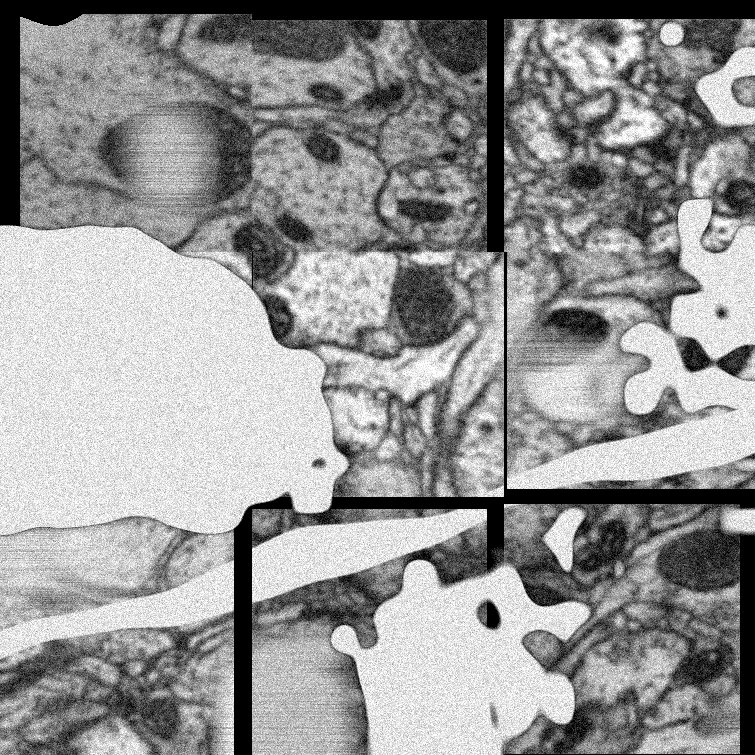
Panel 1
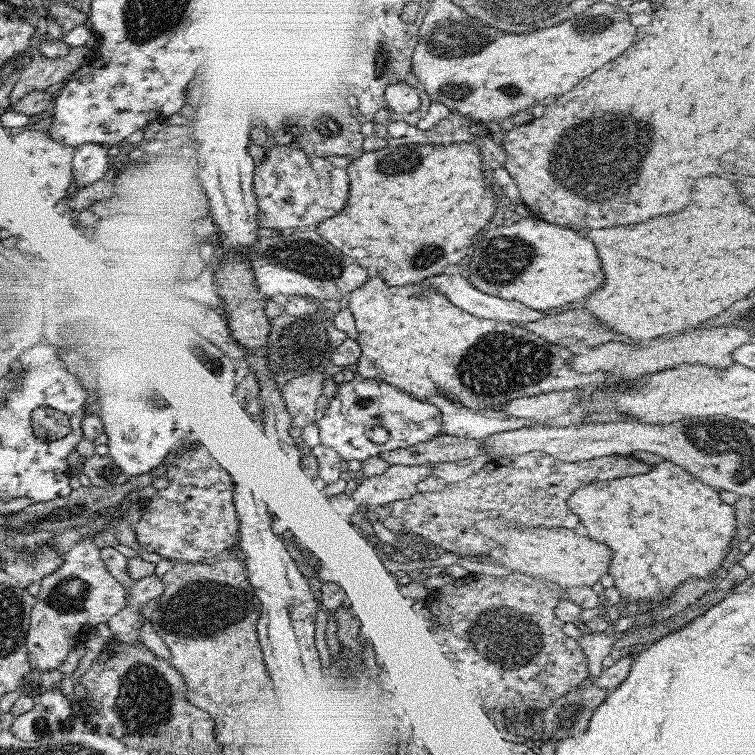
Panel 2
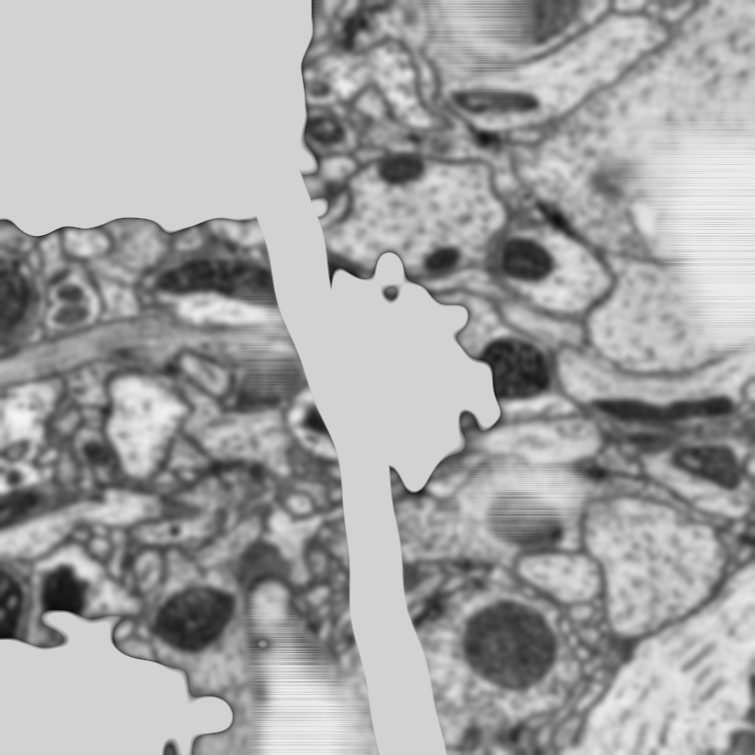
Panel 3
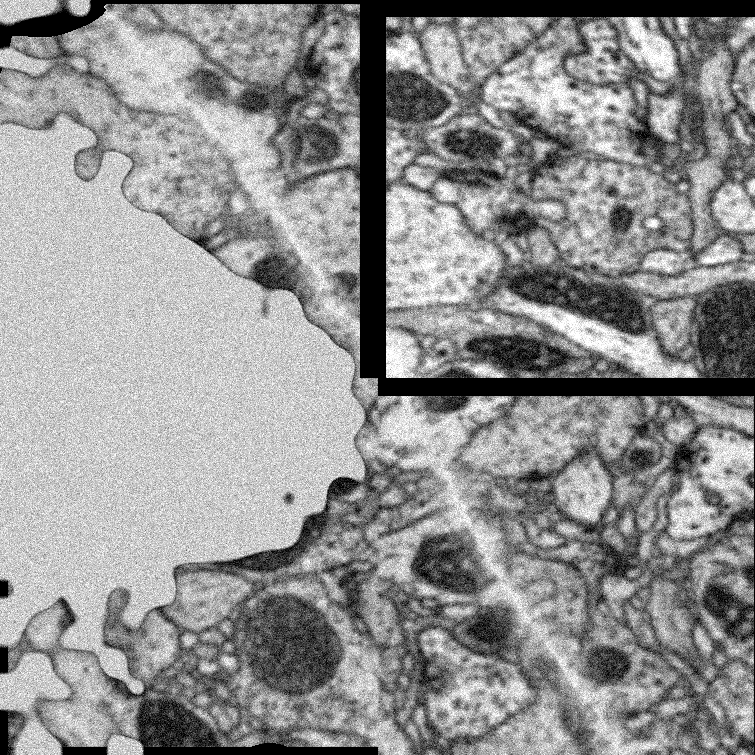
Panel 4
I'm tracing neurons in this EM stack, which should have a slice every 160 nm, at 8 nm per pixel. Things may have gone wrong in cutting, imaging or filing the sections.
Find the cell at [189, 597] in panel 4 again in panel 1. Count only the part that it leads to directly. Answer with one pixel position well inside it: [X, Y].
[218, 546]

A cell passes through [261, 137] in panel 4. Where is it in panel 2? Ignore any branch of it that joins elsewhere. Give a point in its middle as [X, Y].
[459, 62]

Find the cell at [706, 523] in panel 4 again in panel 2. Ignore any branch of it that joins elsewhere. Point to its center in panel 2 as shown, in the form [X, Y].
[3, 458]

